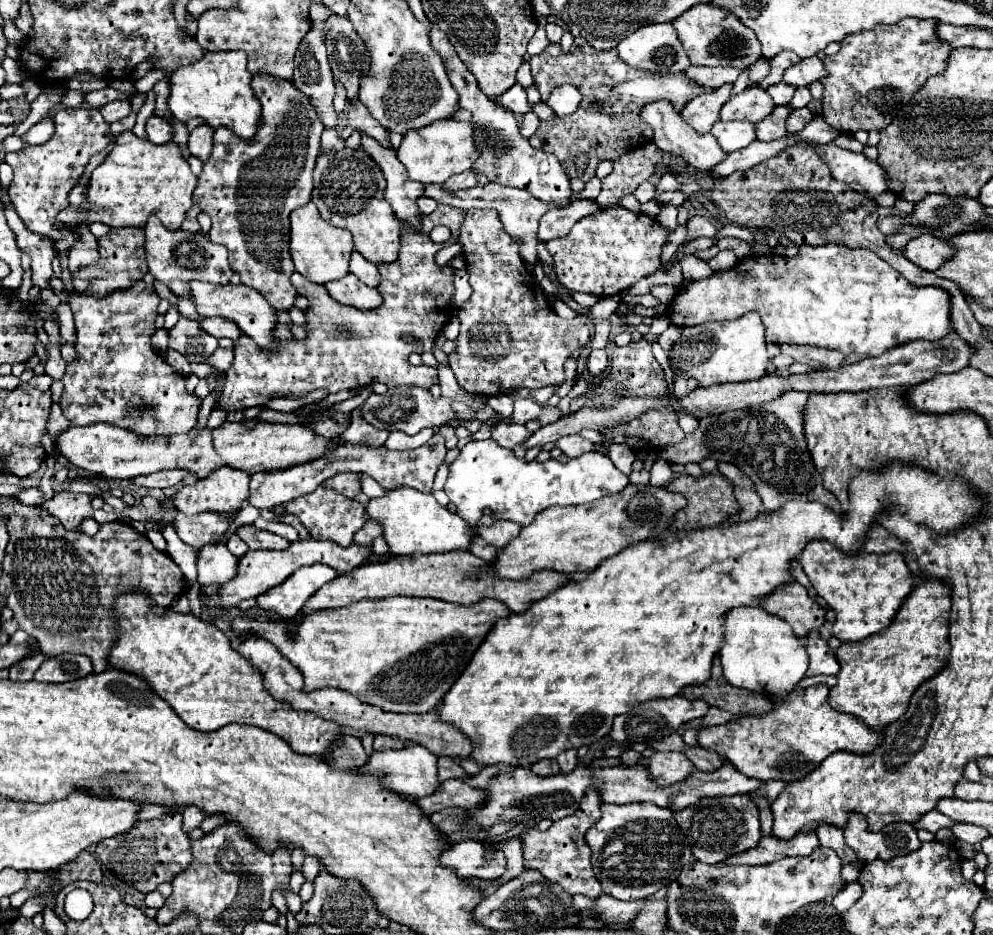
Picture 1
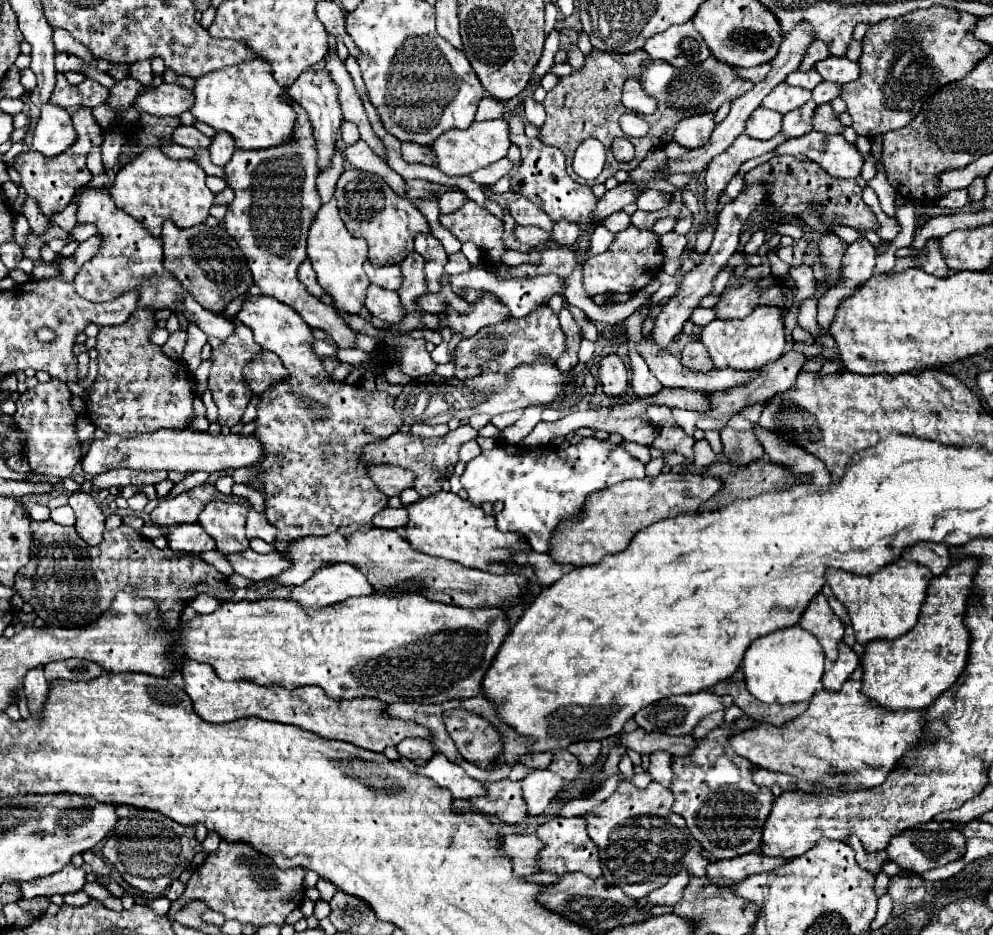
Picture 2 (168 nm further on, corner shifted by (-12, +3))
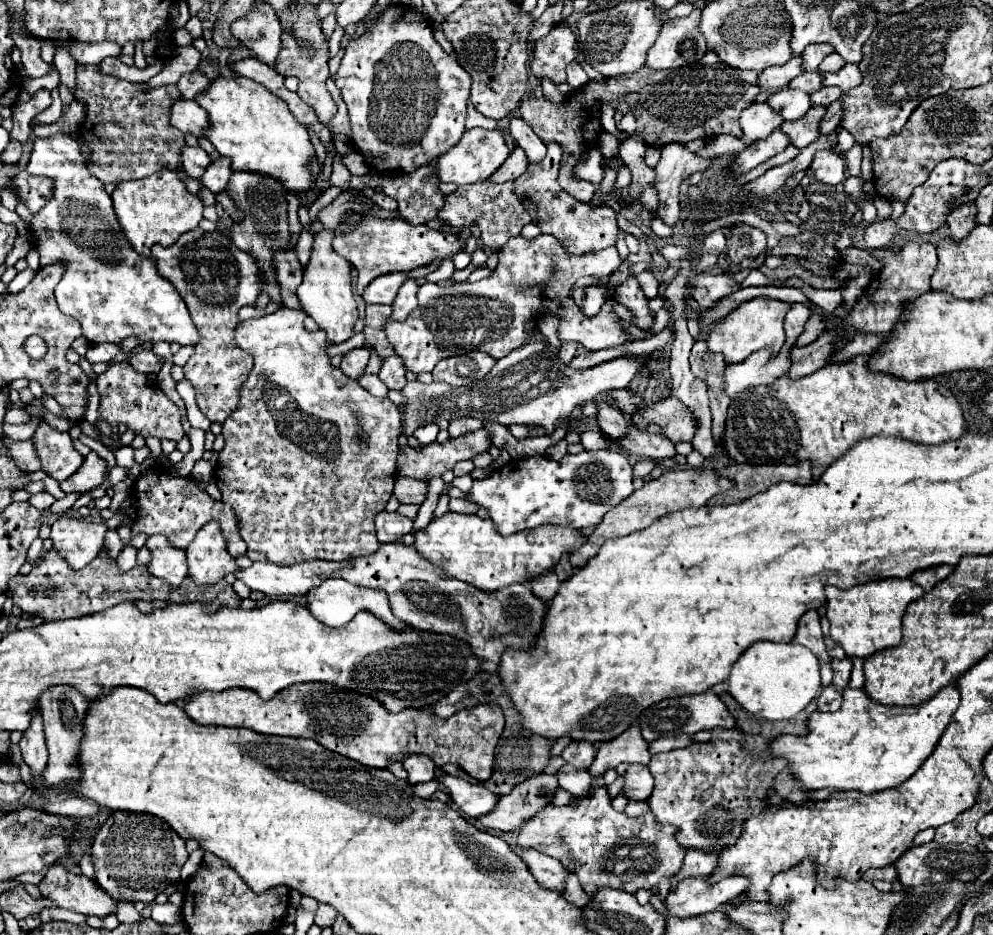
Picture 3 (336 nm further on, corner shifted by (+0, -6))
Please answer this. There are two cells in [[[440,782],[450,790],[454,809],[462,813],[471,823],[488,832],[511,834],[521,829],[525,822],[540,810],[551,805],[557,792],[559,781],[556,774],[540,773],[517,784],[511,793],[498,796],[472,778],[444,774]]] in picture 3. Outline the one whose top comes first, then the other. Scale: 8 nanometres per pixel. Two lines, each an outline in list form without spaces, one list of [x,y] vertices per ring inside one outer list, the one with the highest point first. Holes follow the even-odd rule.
[[[444,774],[440,782],[450,790],[454,809],[468,820],[479,819],[494,811],[499,797],[472,778]]]
[[[540,773],[517,784],[511,793],[501,795],[494,811],[479,819],[472,819],[471,823],[488,832],[511,834],[513,831],[521,829],[525,822],[535,816],[540,810],[551,805],[553,798],[559,788],[559,781],[556,774]]]

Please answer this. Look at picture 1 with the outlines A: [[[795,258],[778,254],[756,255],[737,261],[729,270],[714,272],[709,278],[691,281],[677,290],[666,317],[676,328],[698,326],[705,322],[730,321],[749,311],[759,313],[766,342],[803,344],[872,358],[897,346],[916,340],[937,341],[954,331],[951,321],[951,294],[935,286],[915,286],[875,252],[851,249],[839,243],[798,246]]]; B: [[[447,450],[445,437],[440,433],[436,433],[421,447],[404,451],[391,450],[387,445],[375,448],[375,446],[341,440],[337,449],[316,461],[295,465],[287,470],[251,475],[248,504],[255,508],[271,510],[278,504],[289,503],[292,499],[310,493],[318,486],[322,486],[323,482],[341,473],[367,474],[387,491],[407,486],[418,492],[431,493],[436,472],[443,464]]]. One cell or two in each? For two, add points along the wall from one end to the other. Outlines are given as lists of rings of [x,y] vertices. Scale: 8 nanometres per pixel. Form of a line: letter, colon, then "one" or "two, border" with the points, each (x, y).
A: one
B: one

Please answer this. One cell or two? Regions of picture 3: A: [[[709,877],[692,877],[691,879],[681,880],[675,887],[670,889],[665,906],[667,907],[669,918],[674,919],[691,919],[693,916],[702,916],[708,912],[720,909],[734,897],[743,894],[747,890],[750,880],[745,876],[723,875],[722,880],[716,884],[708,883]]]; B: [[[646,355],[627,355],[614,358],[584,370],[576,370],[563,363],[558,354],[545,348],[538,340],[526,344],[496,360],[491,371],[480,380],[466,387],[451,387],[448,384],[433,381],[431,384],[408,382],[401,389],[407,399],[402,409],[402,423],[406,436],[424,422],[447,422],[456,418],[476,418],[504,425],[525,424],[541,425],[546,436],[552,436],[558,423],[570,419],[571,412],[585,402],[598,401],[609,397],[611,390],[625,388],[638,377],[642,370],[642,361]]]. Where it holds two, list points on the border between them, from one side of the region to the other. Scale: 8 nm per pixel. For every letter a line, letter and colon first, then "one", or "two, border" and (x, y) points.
A: one
B: one

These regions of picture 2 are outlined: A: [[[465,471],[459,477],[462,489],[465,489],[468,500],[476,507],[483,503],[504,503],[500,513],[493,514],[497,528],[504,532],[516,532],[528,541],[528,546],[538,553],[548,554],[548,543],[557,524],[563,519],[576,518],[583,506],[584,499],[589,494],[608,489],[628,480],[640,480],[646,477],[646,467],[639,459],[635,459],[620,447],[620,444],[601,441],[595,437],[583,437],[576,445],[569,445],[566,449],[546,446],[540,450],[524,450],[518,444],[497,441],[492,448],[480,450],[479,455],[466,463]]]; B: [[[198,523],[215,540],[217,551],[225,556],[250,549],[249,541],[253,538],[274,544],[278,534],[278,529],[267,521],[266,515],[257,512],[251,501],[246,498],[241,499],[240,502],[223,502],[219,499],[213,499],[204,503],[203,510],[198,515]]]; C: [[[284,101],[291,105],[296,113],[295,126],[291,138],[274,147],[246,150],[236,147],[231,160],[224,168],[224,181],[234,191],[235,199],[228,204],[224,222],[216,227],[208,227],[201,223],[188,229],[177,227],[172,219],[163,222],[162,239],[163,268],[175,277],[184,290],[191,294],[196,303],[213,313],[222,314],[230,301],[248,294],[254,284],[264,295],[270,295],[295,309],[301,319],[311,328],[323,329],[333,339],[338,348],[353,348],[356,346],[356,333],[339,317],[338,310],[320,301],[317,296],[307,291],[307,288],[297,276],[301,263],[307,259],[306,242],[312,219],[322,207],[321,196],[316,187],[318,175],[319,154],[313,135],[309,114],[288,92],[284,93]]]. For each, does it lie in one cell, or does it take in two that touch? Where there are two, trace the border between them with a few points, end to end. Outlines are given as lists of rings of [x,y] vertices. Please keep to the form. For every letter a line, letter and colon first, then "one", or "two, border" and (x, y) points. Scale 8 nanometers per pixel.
A: one
B: two, border (252, 508), (246, 513), (245, 517), (245, 535), (249, 539)
C: two, border (223, 223), (227, 234), (236, 243), (246, 260), (246, 265), (254, 283)

